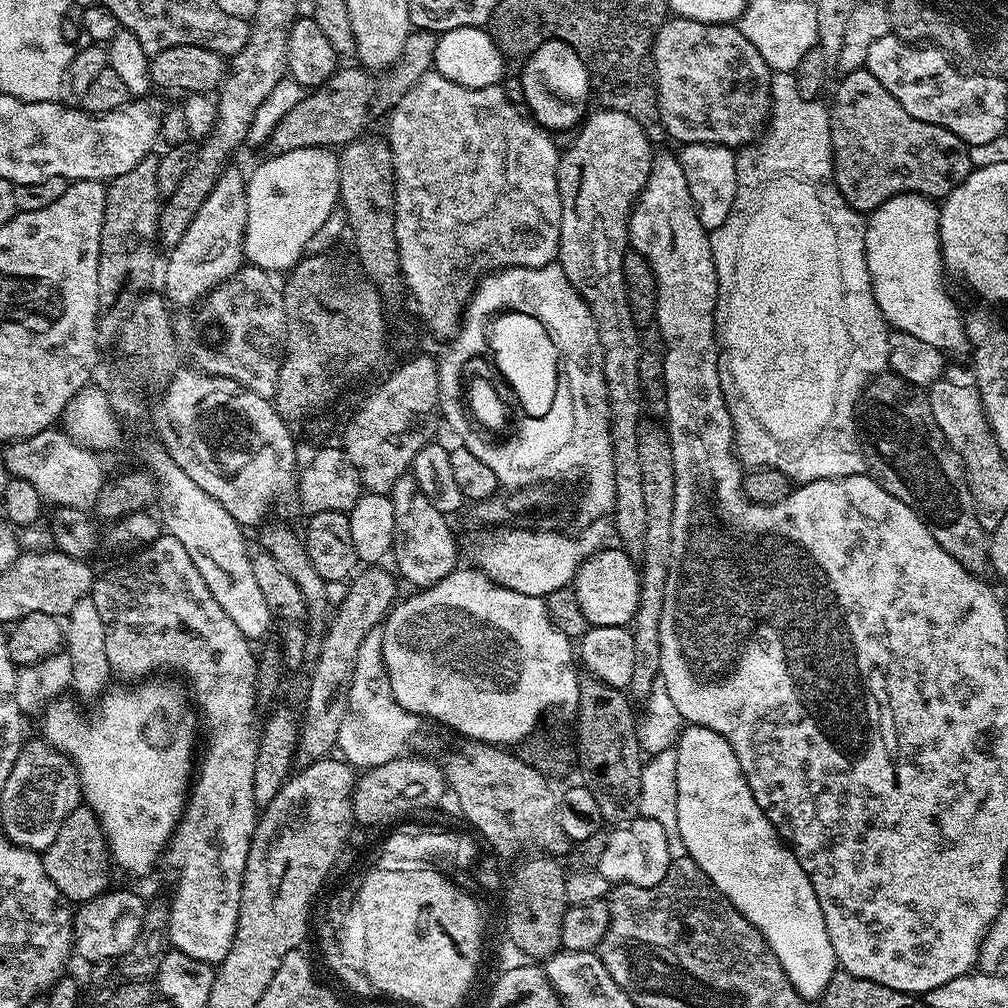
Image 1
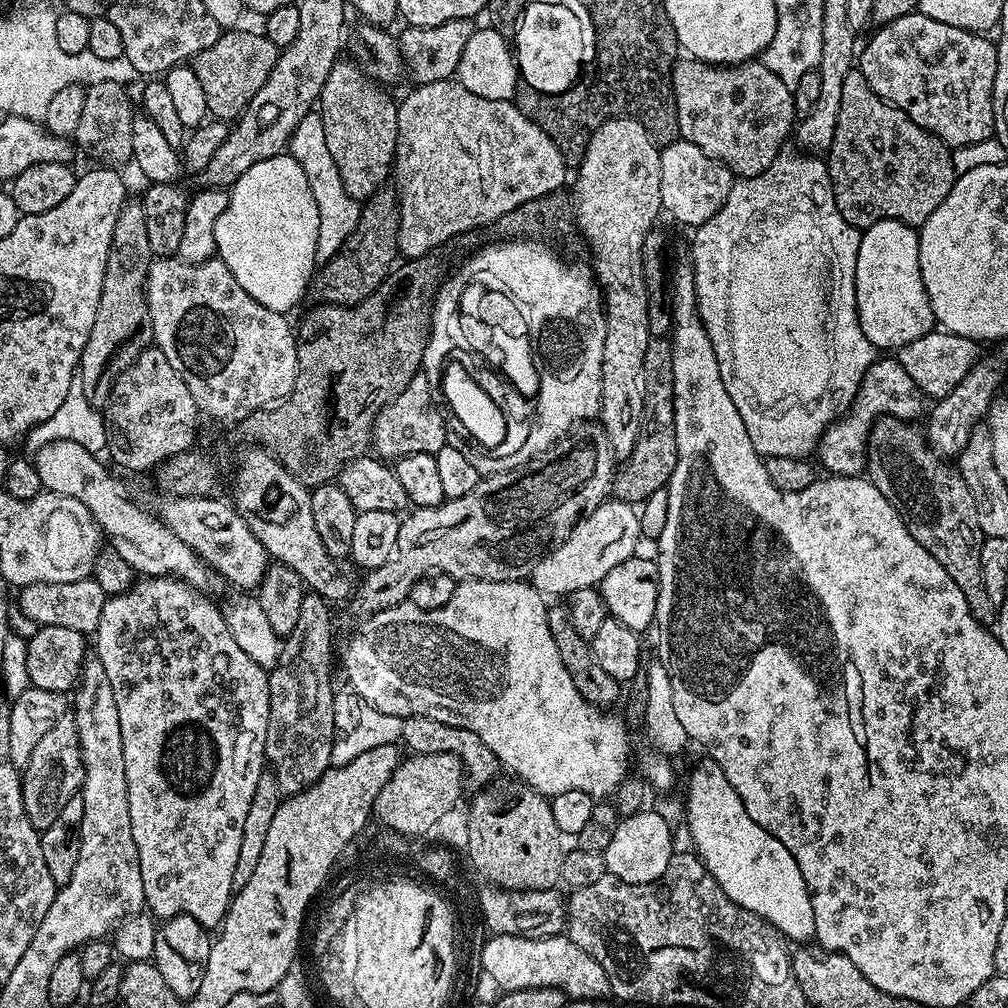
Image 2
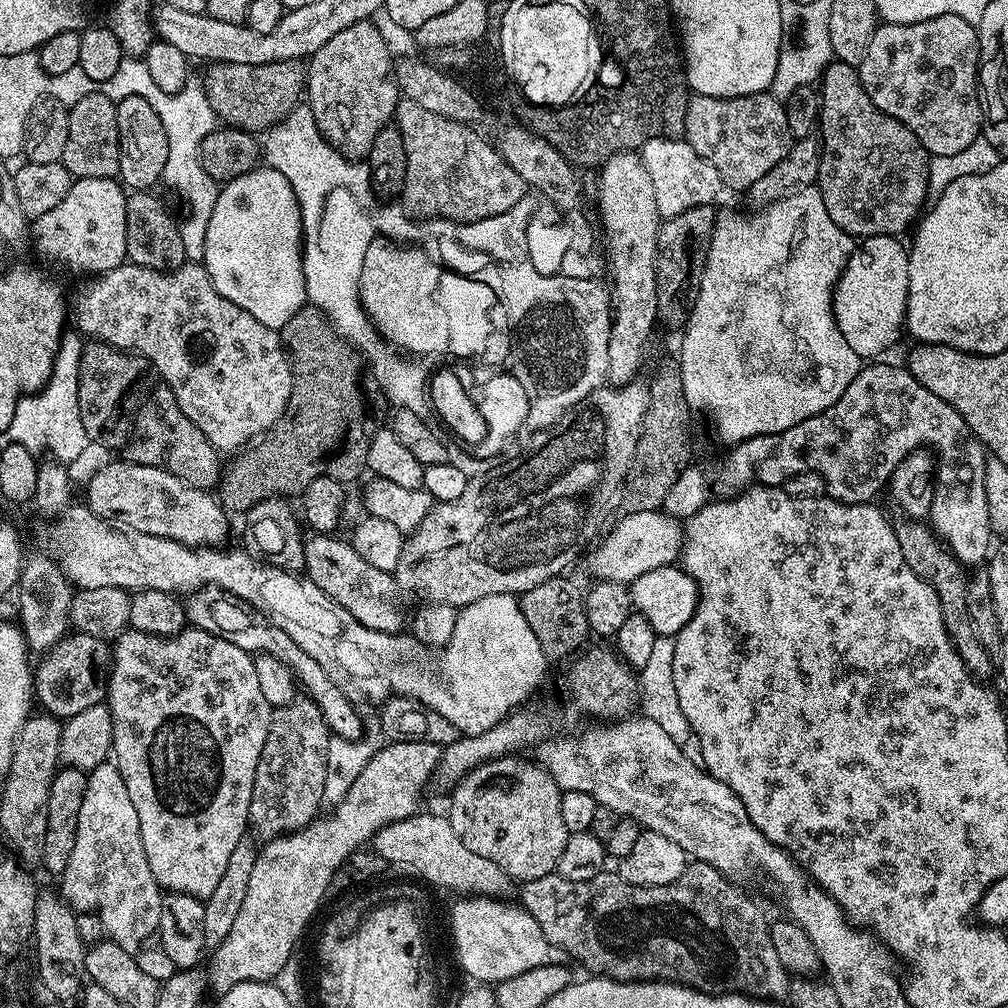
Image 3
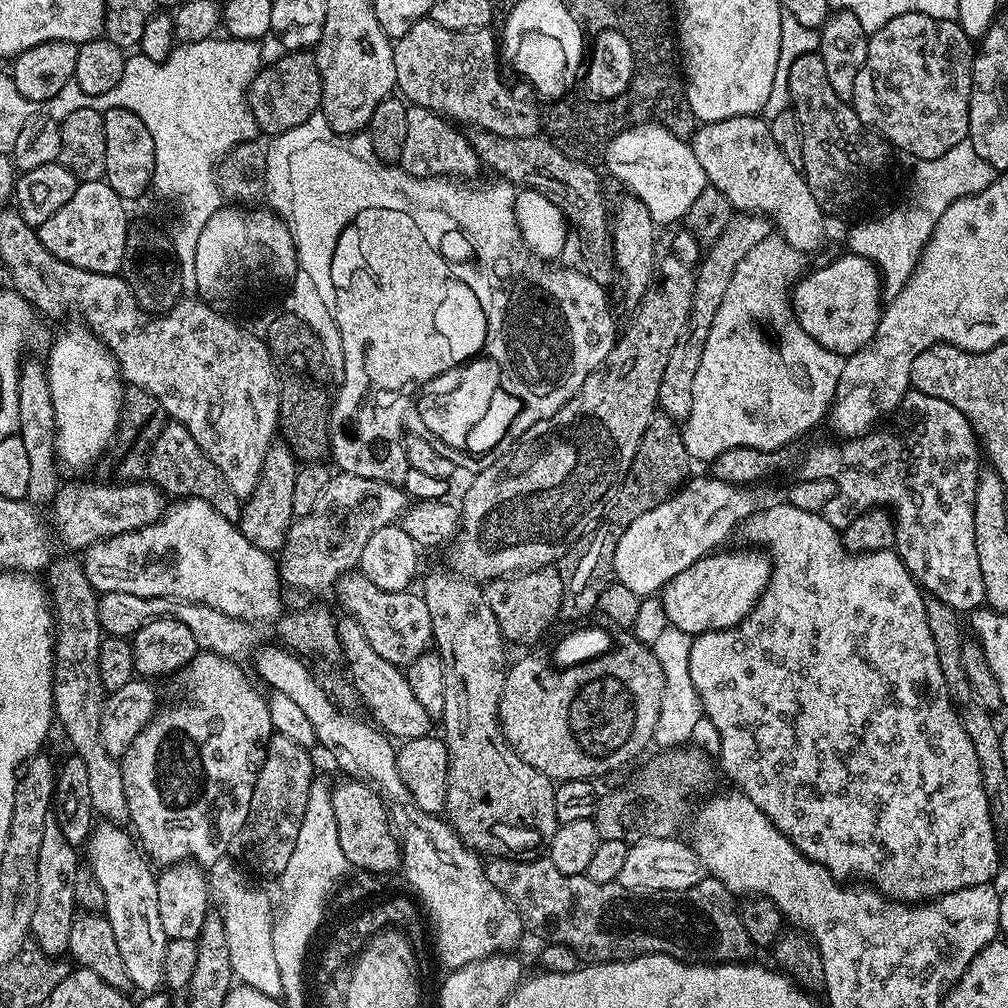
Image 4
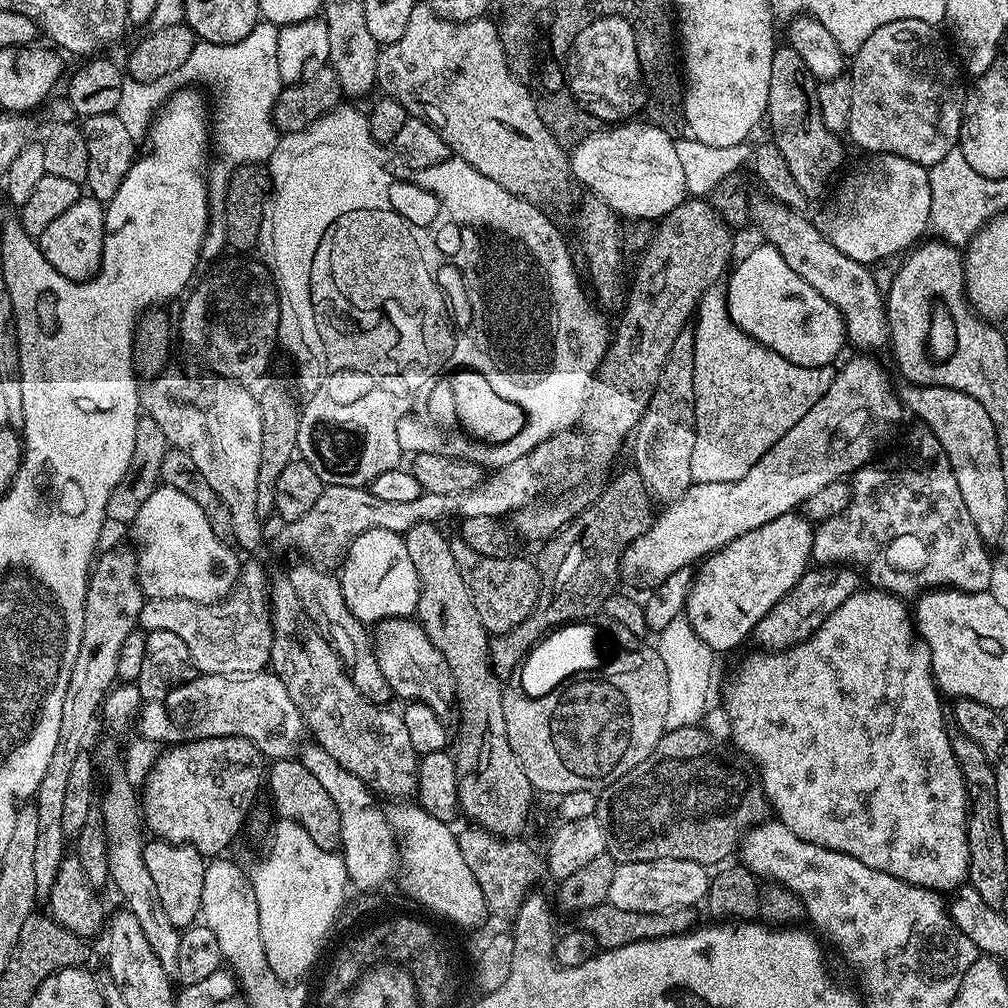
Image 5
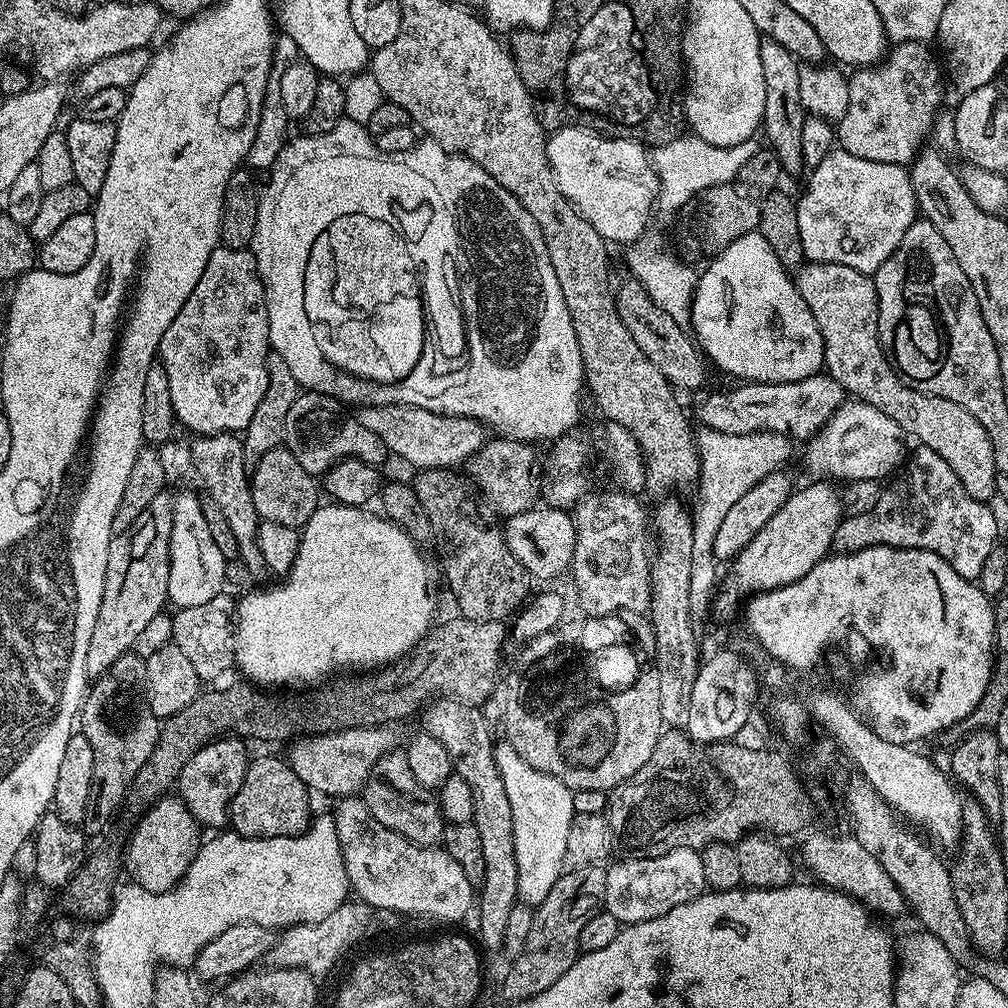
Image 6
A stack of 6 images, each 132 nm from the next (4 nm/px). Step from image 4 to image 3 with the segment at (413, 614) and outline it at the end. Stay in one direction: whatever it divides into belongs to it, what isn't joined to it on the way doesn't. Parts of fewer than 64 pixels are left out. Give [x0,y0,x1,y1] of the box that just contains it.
[304,534,405,632]

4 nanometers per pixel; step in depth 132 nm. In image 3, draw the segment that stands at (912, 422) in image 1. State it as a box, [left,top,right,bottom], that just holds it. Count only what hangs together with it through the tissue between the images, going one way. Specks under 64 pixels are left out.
[895,518,994,682]

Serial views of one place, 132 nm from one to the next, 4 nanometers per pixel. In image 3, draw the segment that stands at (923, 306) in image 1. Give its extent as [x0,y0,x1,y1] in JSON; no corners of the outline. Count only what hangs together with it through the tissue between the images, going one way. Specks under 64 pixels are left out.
[832,236,910,358]

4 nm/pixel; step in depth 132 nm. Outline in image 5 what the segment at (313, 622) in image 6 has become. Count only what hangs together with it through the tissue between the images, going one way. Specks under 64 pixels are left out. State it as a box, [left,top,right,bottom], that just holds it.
[338,528,420,622]

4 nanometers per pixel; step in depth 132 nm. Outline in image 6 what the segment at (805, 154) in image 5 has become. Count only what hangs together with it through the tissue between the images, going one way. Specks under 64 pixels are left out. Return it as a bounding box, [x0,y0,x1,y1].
[760,38,806,173]

